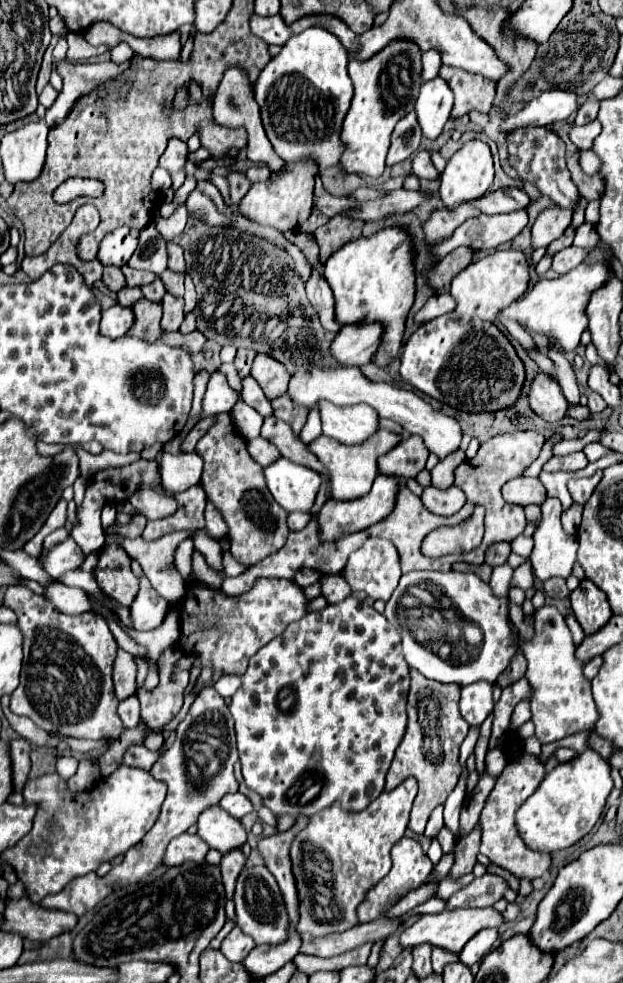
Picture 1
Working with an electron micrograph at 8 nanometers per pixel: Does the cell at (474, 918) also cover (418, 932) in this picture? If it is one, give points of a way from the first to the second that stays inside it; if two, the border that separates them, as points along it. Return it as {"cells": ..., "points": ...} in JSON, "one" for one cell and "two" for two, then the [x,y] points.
{"cells":"one","points":[[434,937],[417,933]]}

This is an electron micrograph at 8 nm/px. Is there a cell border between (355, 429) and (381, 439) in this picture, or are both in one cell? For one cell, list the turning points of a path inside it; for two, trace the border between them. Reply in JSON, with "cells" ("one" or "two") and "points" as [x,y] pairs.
{"cells":"two","points":[[322,434],[331,437],[331,439],[336,439],[339,443],[344,443],[345,445],[356,445],[364,443],[365,439],[368,439],[381,427]]}

